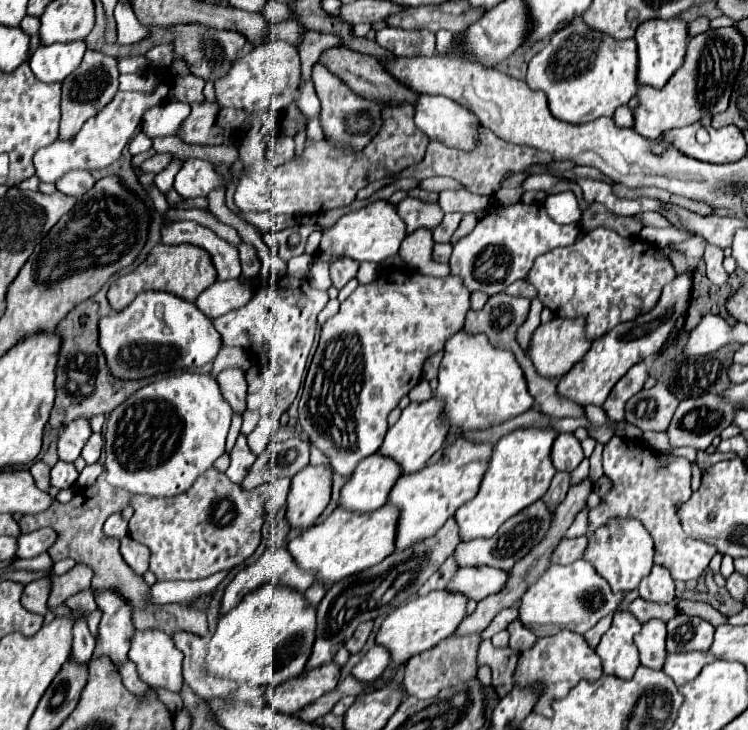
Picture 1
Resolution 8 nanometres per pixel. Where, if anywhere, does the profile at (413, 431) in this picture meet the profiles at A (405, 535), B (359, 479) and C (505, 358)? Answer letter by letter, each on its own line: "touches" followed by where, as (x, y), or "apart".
A: touches (415, 472)
B: touches (390, 460)
C: touches (441, 412)

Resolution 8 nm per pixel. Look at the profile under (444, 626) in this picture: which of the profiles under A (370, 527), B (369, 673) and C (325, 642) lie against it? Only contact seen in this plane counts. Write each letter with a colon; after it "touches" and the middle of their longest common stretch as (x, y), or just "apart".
A: apart
B: touches (385, 647)
C: touches (404, 603)

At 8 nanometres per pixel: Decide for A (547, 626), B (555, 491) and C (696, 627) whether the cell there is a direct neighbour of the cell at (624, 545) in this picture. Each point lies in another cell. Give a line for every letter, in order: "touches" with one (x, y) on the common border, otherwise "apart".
A: touches (602, 577)
B: apart
C: apart

